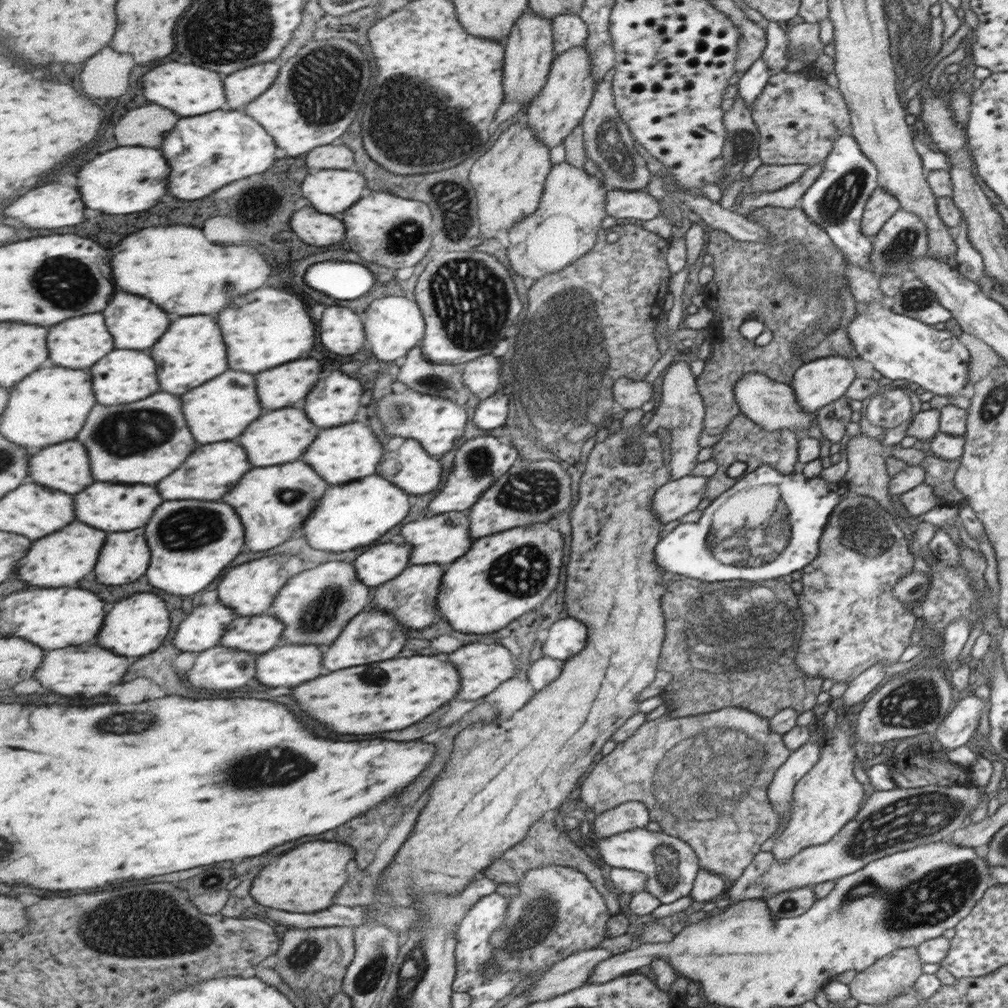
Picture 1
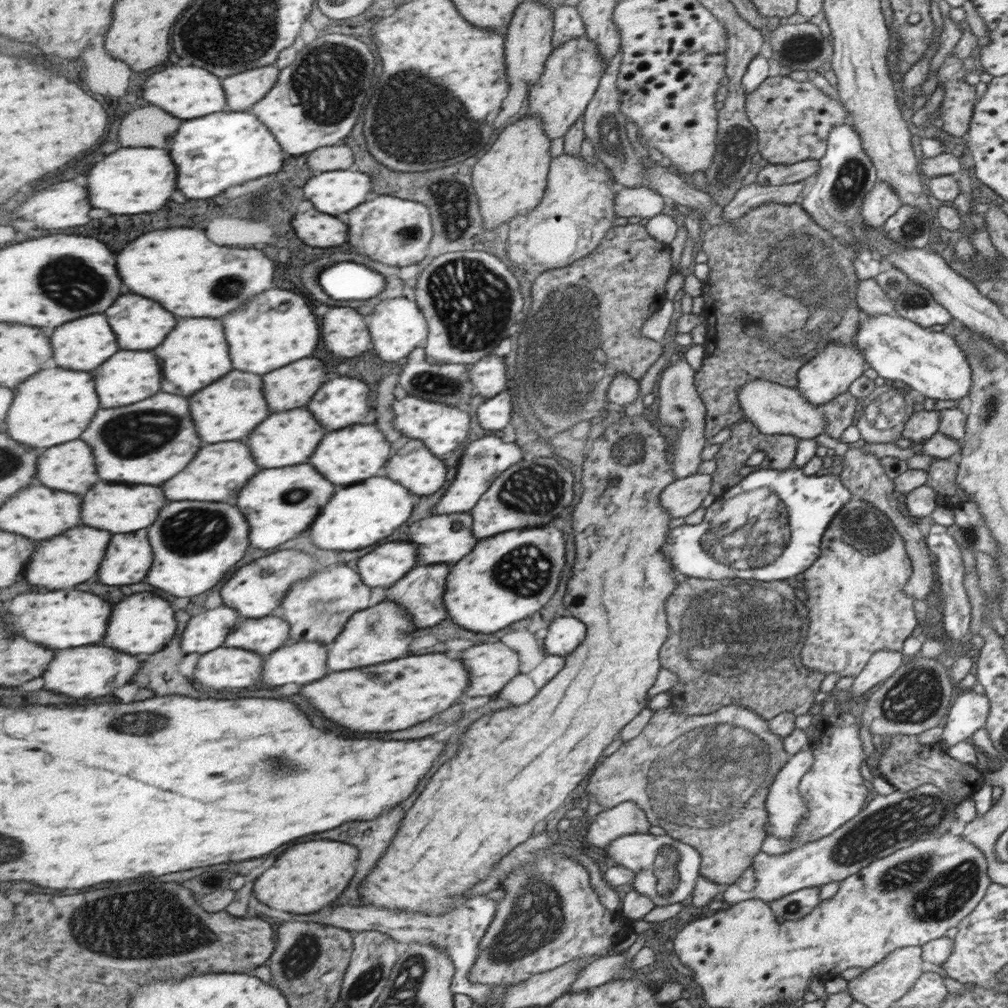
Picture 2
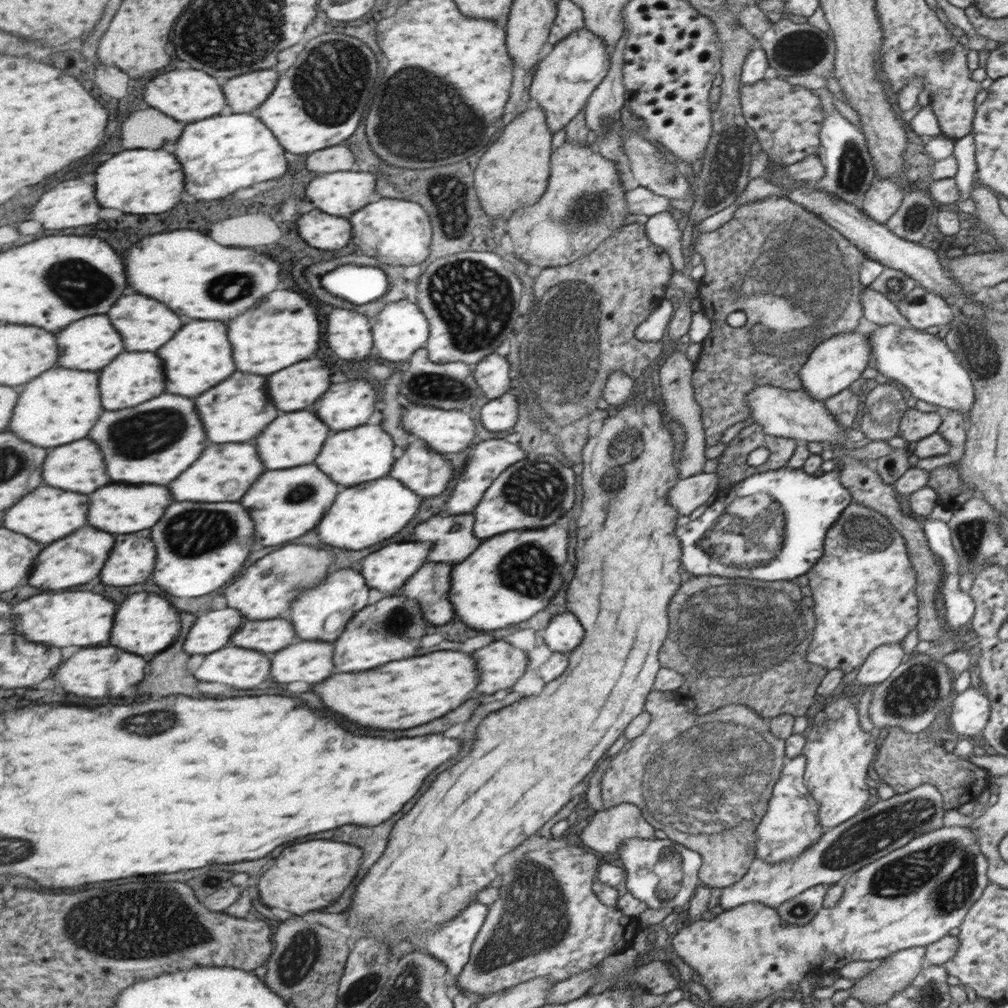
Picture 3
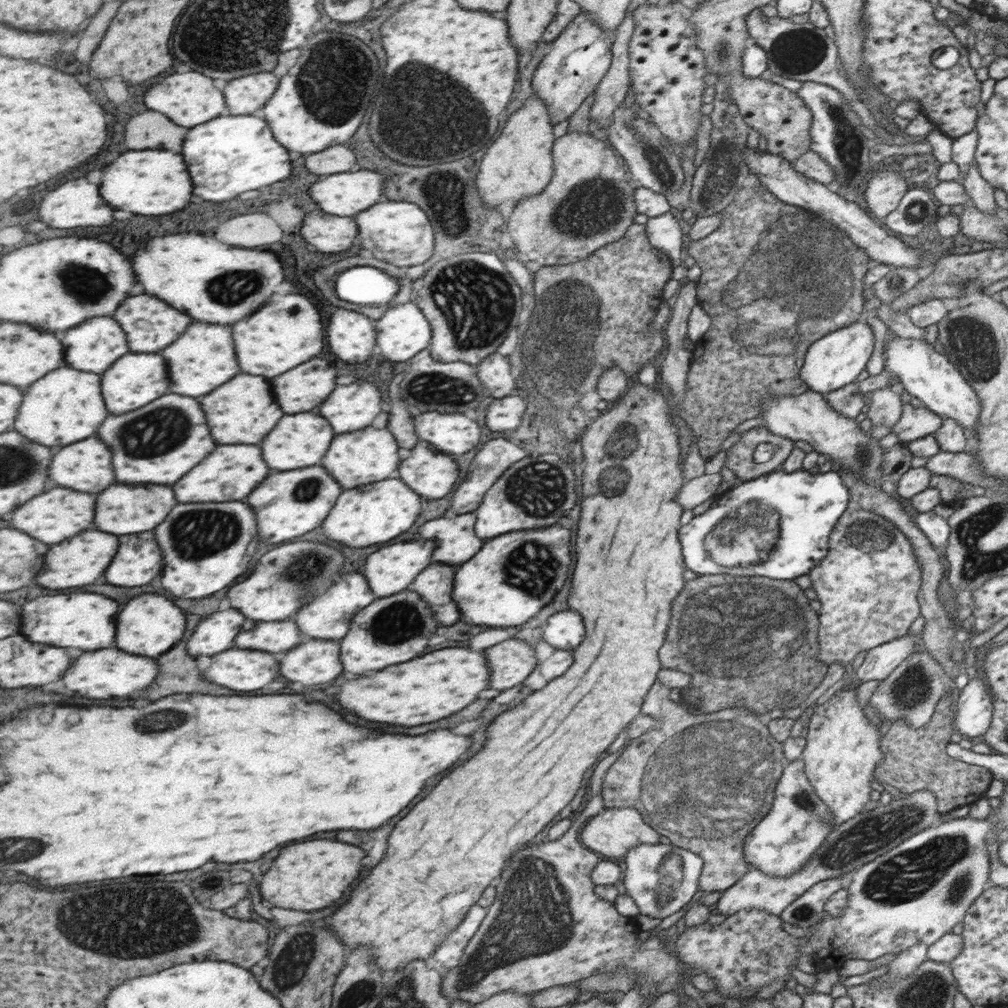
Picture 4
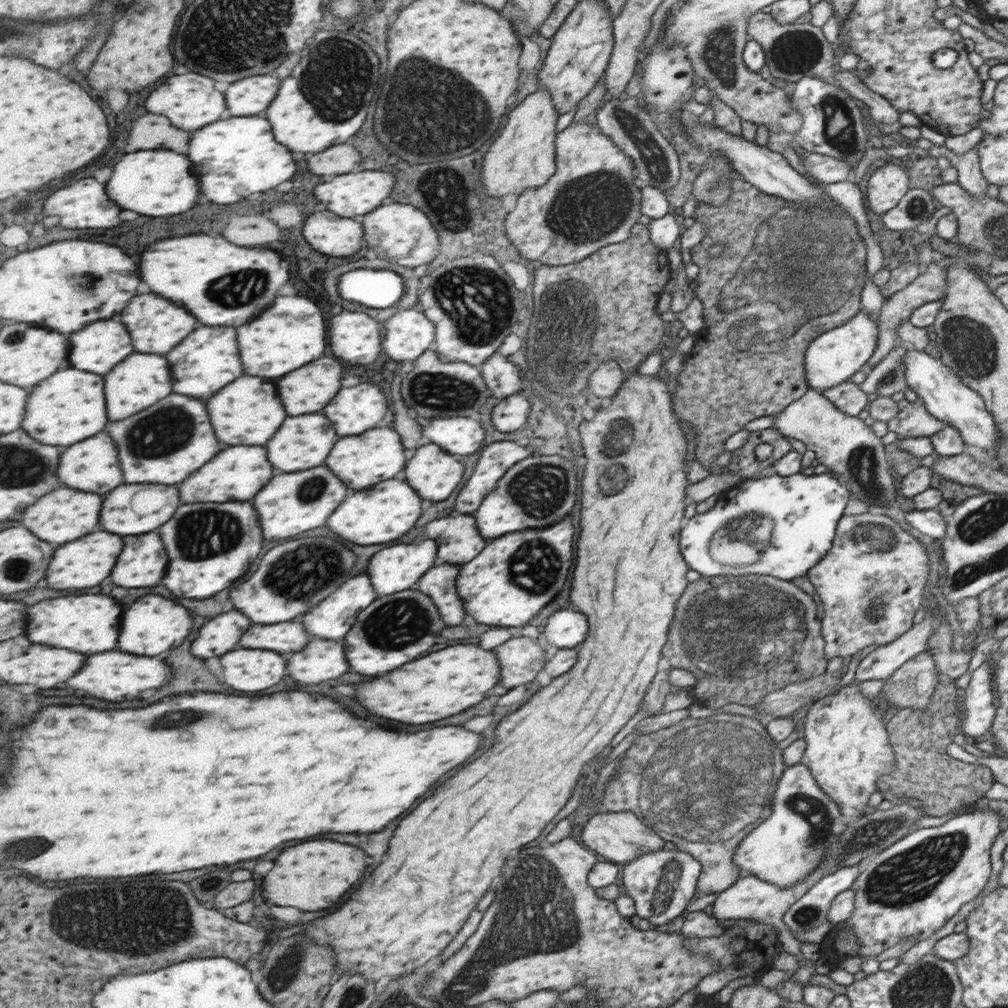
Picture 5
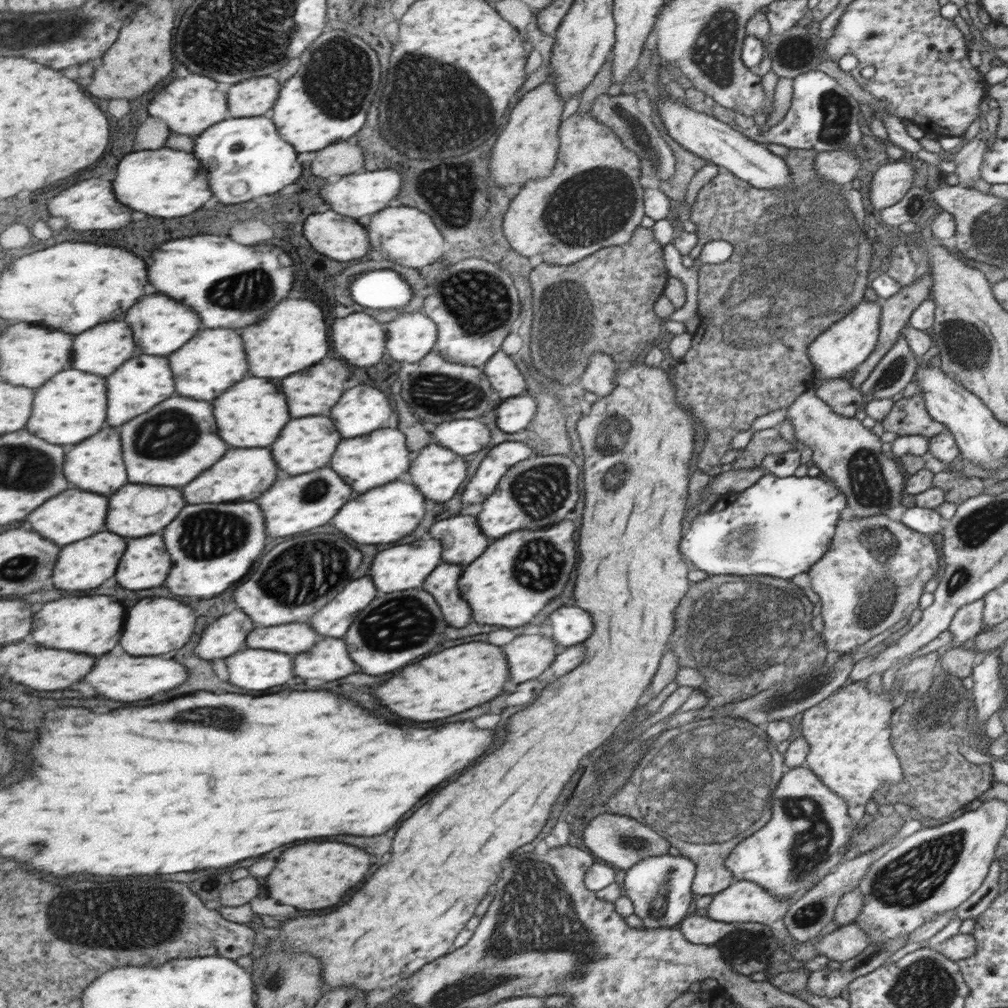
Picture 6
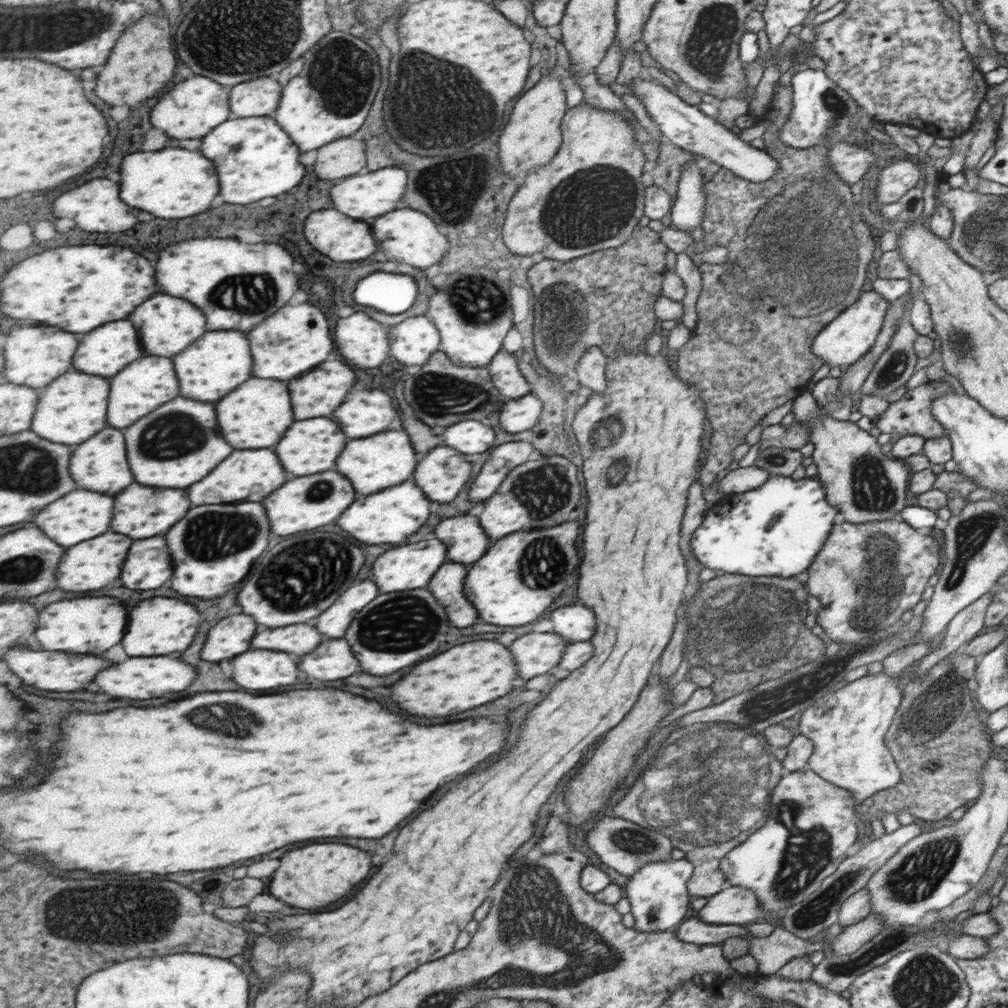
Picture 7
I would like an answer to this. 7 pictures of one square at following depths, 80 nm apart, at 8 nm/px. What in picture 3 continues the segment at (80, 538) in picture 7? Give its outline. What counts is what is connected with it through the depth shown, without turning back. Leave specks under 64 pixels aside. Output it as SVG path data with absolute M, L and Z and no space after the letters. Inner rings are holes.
M41 486L41 490L27 494L27 498L23 498L17 506L13 506L13 510L5 512L5 528L21 534L29 534L29 538L39 540L43 544L51 544L83 528L87 524L87 514L89 514L87 494L75 494L53 486Z

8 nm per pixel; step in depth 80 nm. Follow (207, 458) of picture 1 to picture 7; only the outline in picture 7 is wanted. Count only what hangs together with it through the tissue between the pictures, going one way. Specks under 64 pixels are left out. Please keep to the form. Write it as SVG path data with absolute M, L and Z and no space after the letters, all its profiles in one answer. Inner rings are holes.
M235 450L227 462L223 462L205 482L197 482L187 490L189 500L195 506L223 504L223 502L261 502L271 492L287 482L287 470L273 450Z

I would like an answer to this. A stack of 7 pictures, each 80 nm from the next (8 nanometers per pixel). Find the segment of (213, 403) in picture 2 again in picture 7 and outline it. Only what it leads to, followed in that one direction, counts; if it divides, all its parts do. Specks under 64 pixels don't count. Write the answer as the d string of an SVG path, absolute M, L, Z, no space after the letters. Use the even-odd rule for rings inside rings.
M251 378L245 386L237 388L231 396L217 404L217 418L221 422L221 430L235 448L271 448L281 442L285 432L295 422L291 392L287 382Z

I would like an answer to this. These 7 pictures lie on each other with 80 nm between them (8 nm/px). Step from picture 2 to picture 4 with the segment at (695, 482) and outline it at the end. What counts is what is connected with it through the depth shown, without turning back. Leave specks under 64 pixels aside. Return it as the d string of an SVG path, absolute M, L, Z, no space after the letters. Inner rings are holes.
M718 473L714 475L703 474L697 478L687 480L677 491L675 502L679 502L683 506L683 510L691 510L701 501L712 498L711 496L715 494L719 484L721 484L721 479Z

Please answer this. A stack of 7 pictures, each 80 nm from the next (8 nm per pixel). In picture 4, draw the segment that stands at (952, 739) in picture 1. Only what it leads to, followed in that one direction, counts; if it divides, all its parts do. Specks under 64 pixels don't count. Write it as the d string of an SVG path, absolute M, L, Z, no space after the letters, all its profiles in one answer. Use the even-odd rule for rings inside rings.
M981 671L958 691L956 701L957 732L964 738L981 736L987 730L993 710L992 696Z

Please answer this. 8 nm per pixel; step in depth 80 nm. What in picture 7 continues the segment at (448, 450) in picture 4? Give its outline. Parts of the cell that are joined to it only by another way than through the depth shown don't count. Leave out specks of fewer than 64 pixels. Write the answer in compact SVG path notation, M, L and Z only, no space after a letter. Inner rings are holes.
M479 420L453 424L445 430L445 444L467 454L481 454L495 446L495 430Z

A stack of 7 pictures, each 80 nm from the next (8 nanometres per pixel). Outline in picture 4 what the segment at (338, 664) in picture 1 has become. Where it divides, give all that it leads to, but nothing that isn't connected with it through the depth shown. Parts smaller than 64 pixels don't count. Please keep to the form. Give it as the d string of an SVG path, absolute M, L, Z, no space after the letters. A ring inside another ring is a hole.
M407 590L391 598L379 598L377 602L359 611L353 620L351 632L343 640L341 660L345 662L345 670L355 674L379 672L387 666L409 662L417 656L423 656L423 652L429 646L429 638L437 632L439 626L441 622L435 618L431 606L417 592Z

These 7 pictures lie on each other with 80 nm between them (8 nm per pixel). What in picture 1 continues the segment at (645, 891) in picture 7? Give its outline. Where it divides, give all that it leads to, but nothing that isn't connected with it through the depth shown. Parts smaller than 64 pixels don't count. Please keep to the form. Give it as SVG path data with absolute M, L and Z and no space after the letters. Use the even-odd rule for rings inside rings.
M633 829L609 838L596 840L604 862L615 868L636 870L646 876L647 891L661 903L688 896L701 865L695 849L683 839L663 832Z

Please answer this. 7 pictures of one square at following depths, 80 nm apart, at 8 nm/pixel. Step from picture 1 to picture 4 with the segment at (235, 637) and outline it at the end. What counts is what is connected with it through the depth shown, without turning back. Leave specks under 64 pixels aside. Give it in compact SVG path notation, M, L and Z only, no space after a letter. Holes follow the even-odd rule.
M249 620L245 624L245 630L237 636L237 648L251 648L251 650L265 650L265 652L289 652L295 646L303 644L303 634L299 630L297 636L297 624L295 622L253 622Z

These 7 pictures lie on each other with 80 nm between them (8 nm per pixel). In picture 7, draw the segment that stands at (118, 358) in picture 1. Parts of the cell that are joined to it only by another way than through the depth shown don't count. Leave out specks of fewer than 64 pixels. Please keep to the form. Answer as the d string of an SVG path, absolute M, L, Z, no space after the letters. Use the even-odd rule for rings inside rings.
M145 356L121 370L113 380L113 398L109 400L109 424L113 428L129 428L143 416L155 412L169 400L179 396L179 380L175 374L175 364L171 358Z

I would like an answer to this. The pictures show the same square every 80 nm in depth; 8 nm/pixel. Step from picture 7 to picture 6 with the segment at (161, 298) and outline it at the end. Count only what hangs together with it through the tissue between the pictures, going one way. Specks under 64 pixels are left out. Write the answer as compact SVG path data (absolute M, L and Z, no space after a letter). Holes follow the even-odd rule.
M153 294L153 296L145 296L141 302L137 302L133 306L133 310L127 312L125 320L129 322L129 326L133 326L135 334L137 334L137 346L141 348L143 354L157 354L157 356L169 356L175 350L183 348L193 336L197 336L201 332L201 316L191 308L185 306L169 296L161 296L161 294Z

